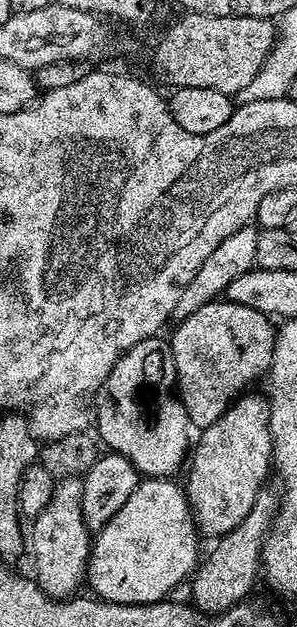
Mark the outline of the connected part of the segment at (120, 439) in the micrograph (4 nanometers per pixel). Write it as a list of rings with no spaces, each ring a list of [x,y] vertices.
[[[153,335],[137,342],[133,354],[116,362],[97,408],[98,439],[110,451],[129,458],[147,478],[174,477],[174,472],[184,467],[189,456],[189,421],[177,391],[171,346],[166,339],[159,339]]]

